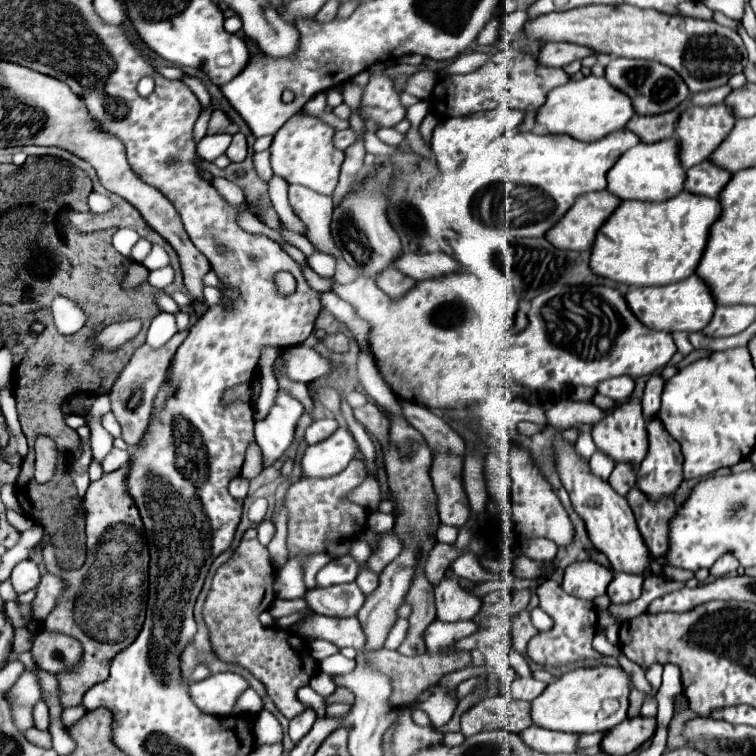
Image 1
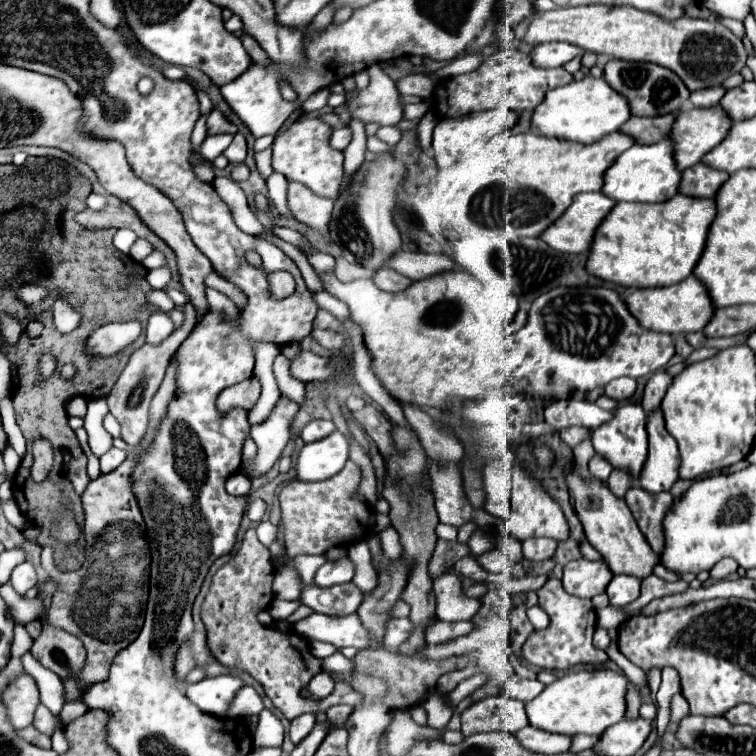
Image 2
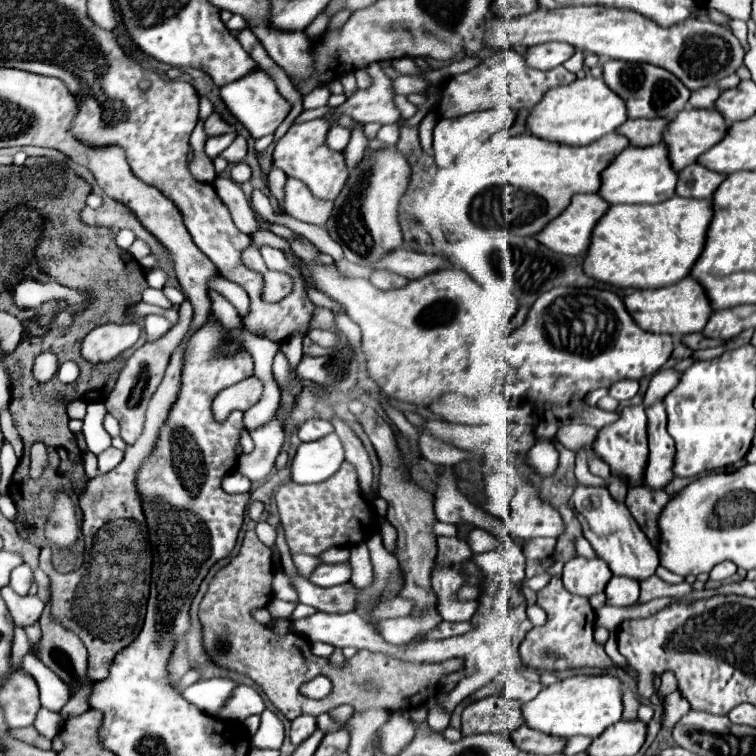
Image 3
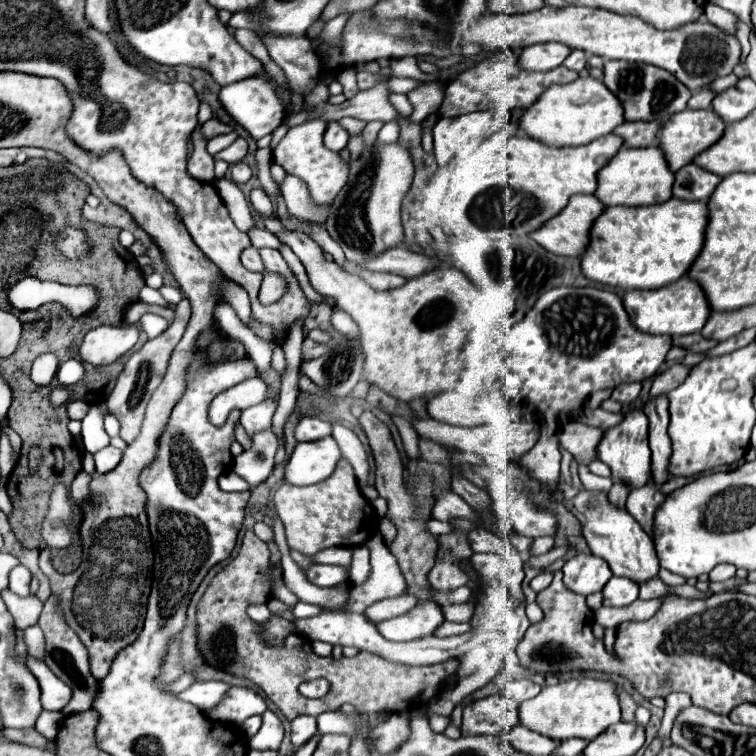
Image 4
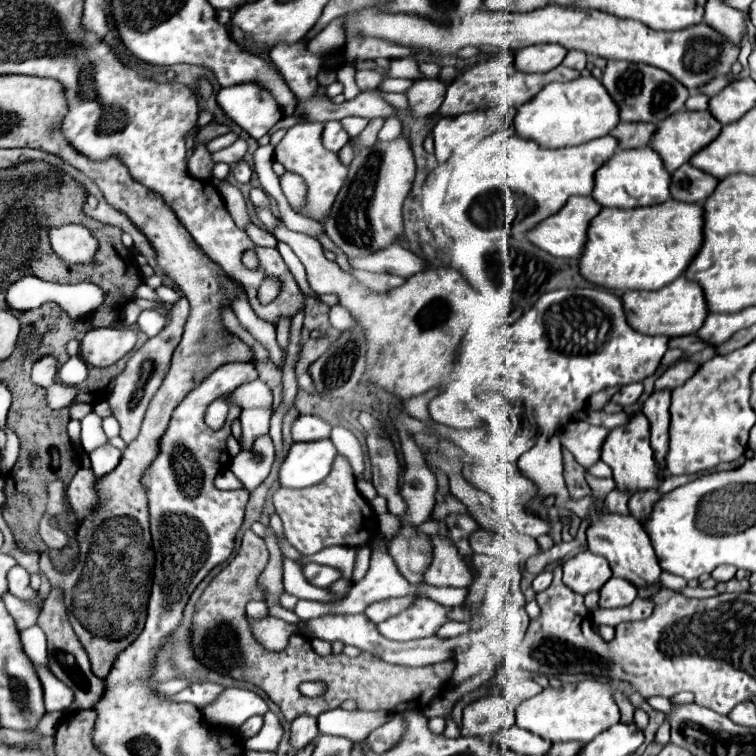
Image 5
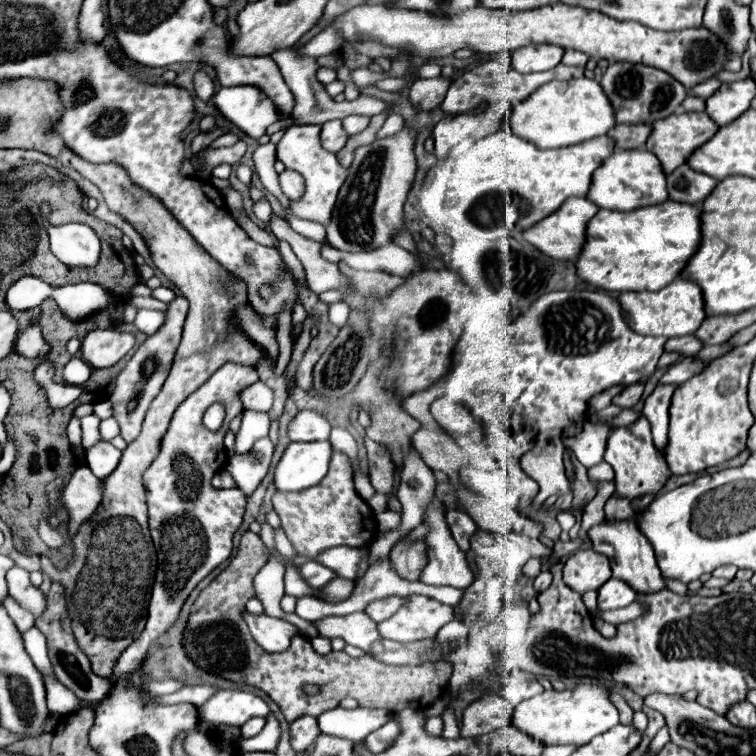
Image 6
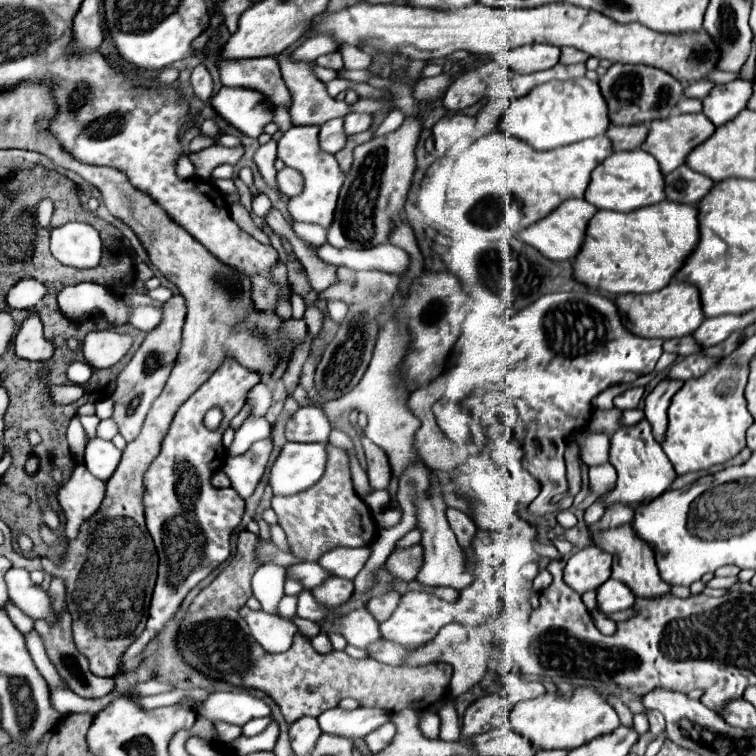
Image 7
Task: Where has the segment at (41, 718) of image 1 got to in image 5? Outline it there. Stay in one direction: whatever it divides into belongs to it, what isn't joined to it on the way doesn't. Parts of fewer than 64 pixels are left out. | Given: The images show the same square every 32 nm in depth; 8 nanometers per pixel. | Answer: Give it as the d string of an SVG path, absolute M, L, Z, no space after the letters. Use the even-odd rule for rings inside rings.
M48 712L48 714L40 720L38 732L40 732L40 734L46 734L46 736L54 736L56 724L60 722L60 718L62 718L62 712Z

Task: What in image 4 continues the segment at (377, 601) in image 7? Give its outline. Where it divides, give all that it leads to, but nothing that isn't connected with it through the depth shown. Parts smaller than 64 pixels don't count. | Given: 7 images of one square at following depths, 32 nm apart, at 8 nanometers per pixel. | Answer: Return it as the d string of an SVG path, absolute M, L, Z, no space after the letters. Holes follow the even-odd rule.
M398 596L398 598L386 598L386 600L380 600L376 604L372 604L366 614L368 618L378 624L386 618L394 618L394 616L400 616L402 612L408 612L412 608L412 604L416 604L416 598L412 596Z

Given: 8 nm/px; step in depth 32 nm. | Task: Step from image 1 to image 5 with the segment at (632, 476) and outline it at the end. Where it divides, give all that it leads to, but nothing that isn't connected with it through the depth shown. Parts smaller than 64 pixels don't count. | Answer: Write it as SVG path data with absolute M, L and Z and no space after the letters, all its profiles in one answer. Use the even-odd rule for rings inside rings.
M612 490L612 492L608 494L604 506L606 506L606 512L608 512L608 514L630 516L630 510L628 510L628 494L624 494L624 492Z

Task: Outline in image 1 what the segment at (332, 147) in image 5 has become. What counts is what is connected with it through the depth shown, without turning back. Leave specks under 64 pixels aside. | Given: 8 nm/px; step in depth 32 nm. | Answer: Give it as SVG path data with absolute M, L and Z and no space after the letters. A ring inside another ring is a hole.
M350 128L338 130L338 132L334 134L334 146L336 146L338 150L346 150L352 142L354 142L354 132L352 132Z

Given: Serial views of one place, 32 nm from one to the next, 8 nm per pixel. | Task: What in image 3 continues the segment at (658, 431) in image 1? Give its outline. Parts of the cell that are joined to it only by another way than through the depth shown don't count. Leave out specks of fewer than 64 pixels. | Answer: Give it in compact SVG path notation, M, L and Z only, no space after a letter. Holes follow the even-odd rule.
M664 400L652 404L652 408L646 408L648 416L648 440L650 440L650 460L644 484L660 490L664 488L672 478L672 464L674 464L674 440L666 432L666 412L664 412Z

